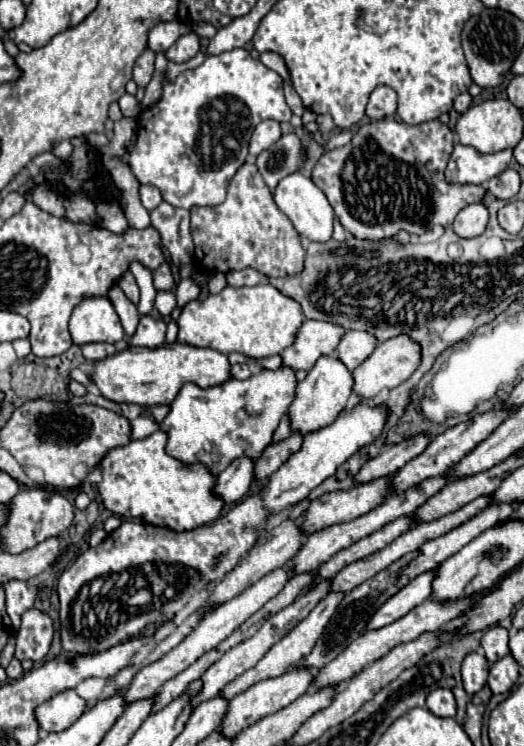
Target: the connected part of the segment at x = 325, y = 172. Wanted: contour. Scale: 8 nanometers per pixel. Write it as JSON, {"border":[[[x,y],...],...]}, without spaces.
{"border":[[[385,117],[361,125],[345,147],[325,151],[311,171],[311,181],[327,195],[339,223],[353,237],[383,241],[395,237],[399,231],[419,237],[435,225],[449,227],[463,207],[481,203],[487,193],[483,185],[453,185],[445,181],[445,167],[453,151],[453,143],[453,131],[439,119],[425,121],[421,125],[407,125],[393,117]]]}

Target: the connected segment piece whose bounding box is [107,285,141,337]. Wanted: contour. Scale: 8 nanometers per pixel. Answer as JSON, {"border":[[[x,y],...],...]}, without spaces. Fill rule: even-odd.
{"border":[[[113,285],[113,287],[109,289],[107,297],[113,301],[115,311],[117,311],[119,319],[121,319],[121,325],[123,325],[125,333],[131,337],[133,331],[137,329],[137,323],[139,323],[139,317],[141,317],[139,311],[137,311],[137,305],[131,303],[131,301],[125,297],[125,293],[123,293],[117,285]]]}

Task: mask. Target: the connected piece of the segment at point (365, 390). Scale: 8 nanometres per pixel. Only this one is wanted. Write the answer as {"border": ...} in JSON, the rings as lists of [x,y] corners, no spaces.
{"border":[[[397,335],[393,339],[387,339],[385,343],[379,343],[377,349],[353,371],[353,391],[363,395],[363,399],[373,399],[381,389],[393,389],[401,385],[405,379],[413,375],[413,371],[421,363],[421,347],[417,341],[413,341],[409,335]]]}

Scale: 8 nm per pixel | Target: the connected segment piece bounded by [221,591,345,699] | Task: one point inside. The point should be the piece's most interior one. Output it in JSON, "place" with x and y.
{"place":[297,643]}

